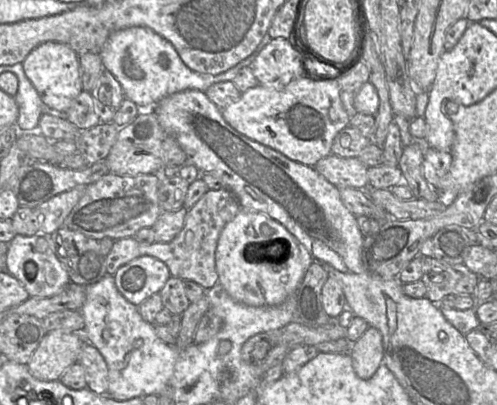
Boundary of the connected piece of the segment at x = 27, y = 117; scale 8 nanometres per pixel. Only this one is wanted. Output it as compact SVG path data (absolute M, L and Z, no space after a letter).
M23 63L9 65L9 72L14 73L19 81L19 89L15 96L19 107L16 127L19 133L35 132L41 116L47 111L46 105L26 76Z

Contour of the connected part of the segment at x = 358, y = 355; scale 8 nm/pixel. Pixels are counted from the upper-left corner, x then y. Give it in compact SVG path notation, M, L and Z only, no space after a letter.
M368 327L364 334L351 345L350 356L357 376L361 379L371 378L384 358L380 331L375 327Z

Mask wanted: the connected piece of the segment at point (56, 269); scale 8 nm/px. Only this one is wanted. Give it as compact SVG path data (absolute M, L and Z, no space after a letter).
M16 234L8 243L5 265L8 273L22 284L30 297L53 296L70 283L67 271L53 251L50 235Z

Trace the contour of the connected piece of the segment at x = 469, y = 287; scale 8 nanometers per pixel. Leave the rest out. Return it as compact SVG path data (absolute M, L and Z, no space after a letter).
M434 257L422 258L421 281L426 286L426 297L438 303L447 295L472 295L480 277L464 264L448 264Z

